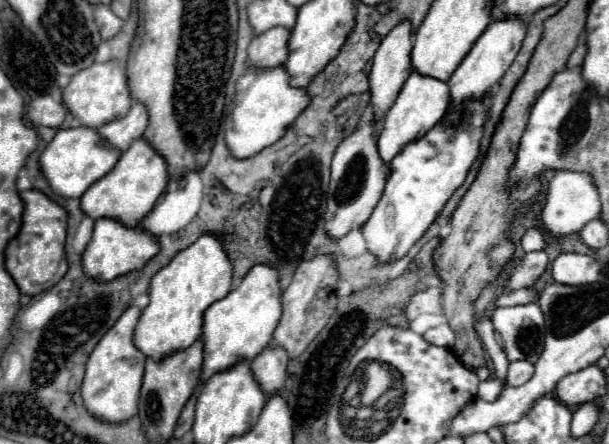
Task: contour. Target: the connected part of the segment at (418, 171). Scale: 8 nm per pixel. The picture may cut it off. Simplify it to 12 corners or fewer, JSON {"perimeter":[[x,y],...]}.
{"perimeter":[[488,112],[438,124],[392,160],[362,228],[368,252],[406,256],[462,186]]}

